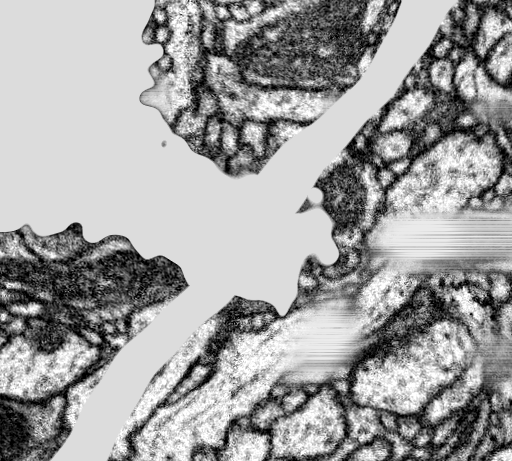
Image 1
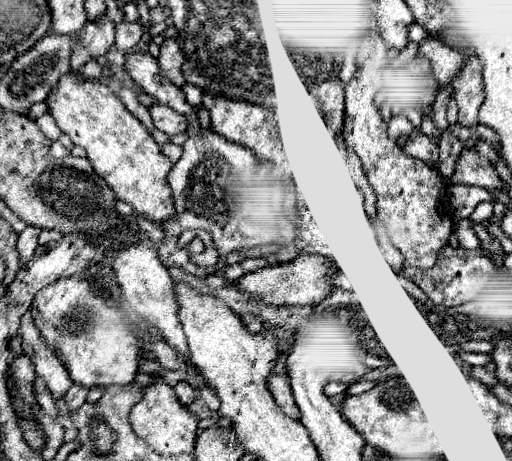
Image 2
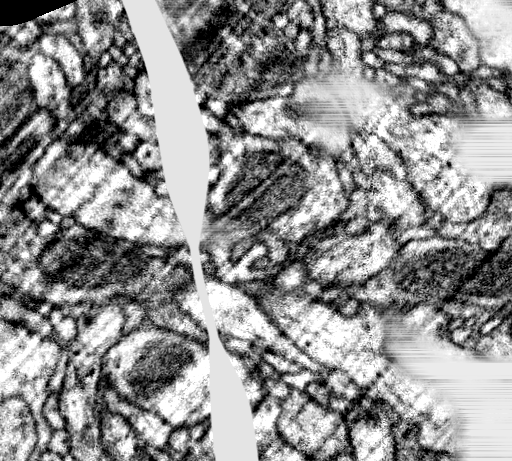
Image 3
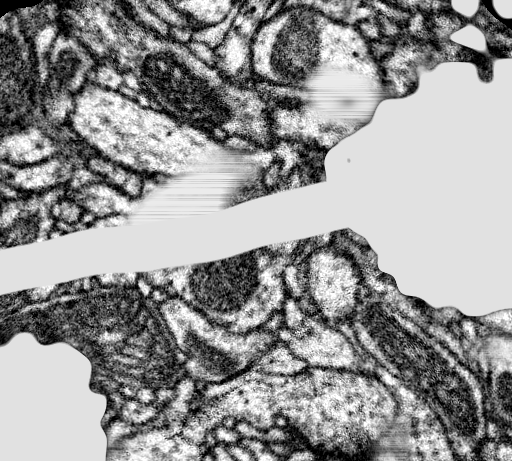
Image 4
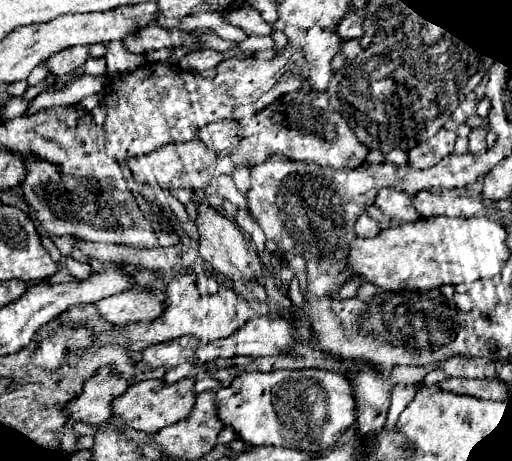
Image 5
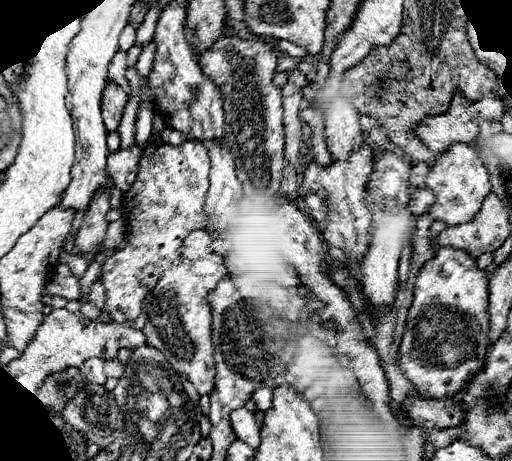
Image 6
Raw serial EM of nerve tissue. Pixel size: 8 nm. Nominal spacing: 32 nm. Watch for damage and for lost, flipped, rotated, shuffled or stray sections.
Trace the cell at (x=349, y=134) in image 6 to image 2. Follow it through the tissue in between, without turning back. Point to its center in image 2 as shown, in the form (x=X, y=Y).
(x=278, y=386)

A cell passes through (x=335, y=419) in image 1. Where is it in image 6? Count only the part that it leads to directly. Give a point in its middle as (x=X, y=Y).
(x=461, y=182)

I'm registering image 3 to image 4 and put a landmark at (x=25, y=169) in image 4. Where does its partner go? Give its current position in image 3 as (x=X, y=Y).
(x=62, y=68)

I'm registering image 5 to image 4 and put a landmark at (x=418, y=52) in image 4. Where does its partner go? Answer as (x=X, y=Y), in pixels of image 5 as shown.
(x=202, y=451)

